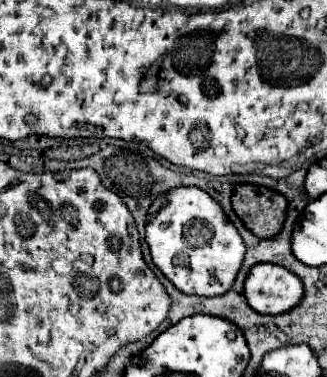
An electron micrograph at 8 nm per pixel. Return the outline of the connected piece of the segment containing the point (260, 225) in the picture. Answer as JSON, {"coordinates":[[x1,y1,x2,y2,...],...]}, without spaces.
{"coordinates":[[236,185,232,207,254,235,260,239,274,239,284,227,288,201,268,187]]}

